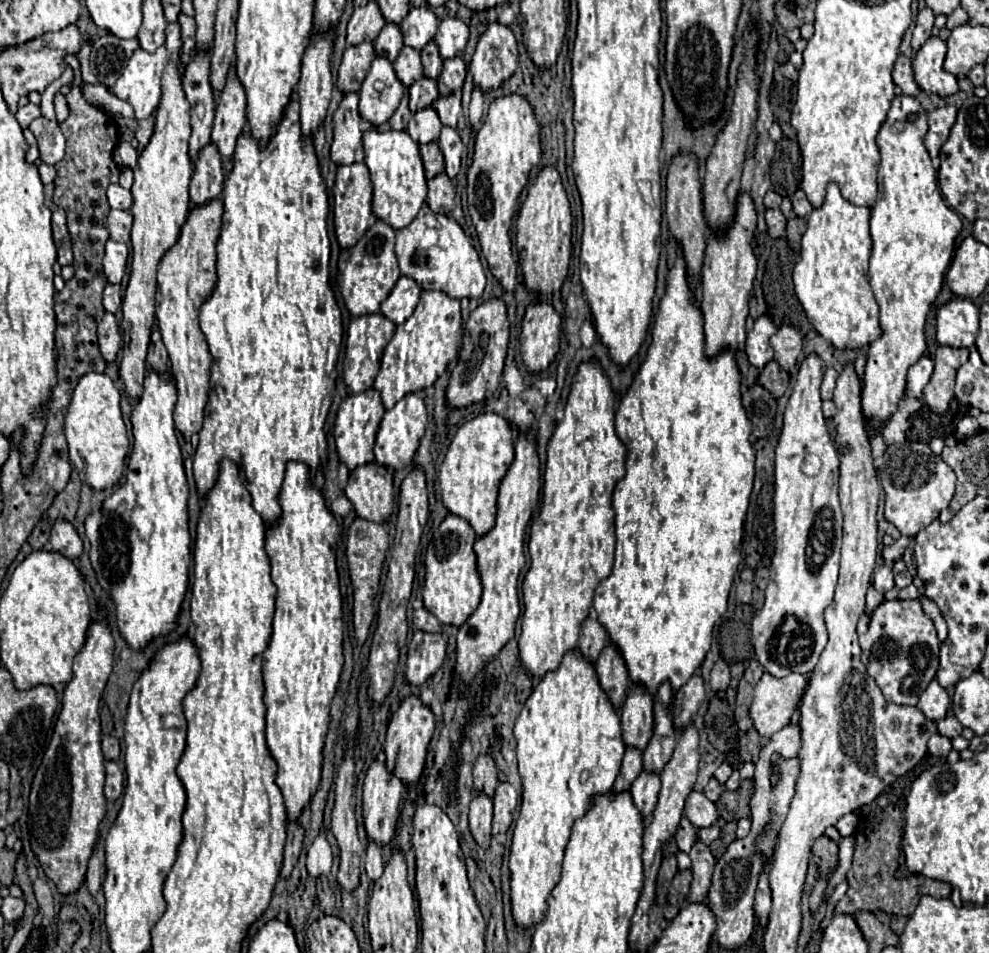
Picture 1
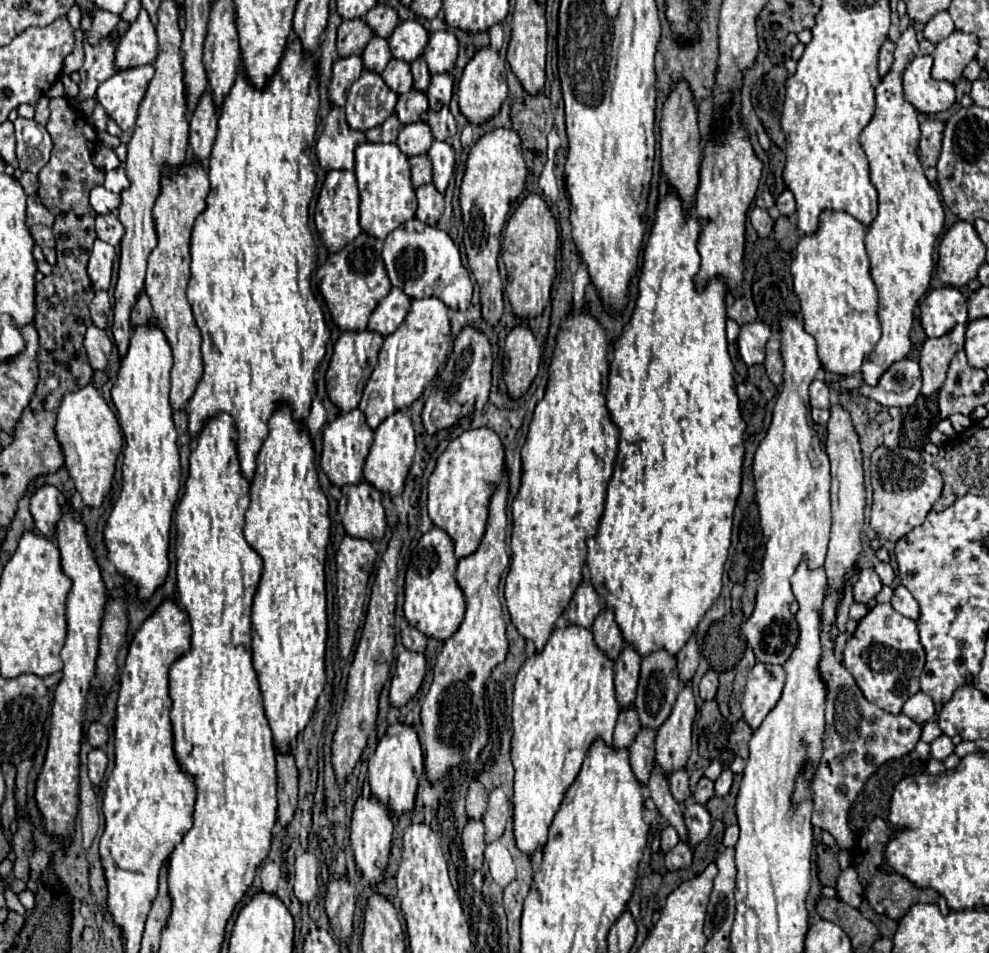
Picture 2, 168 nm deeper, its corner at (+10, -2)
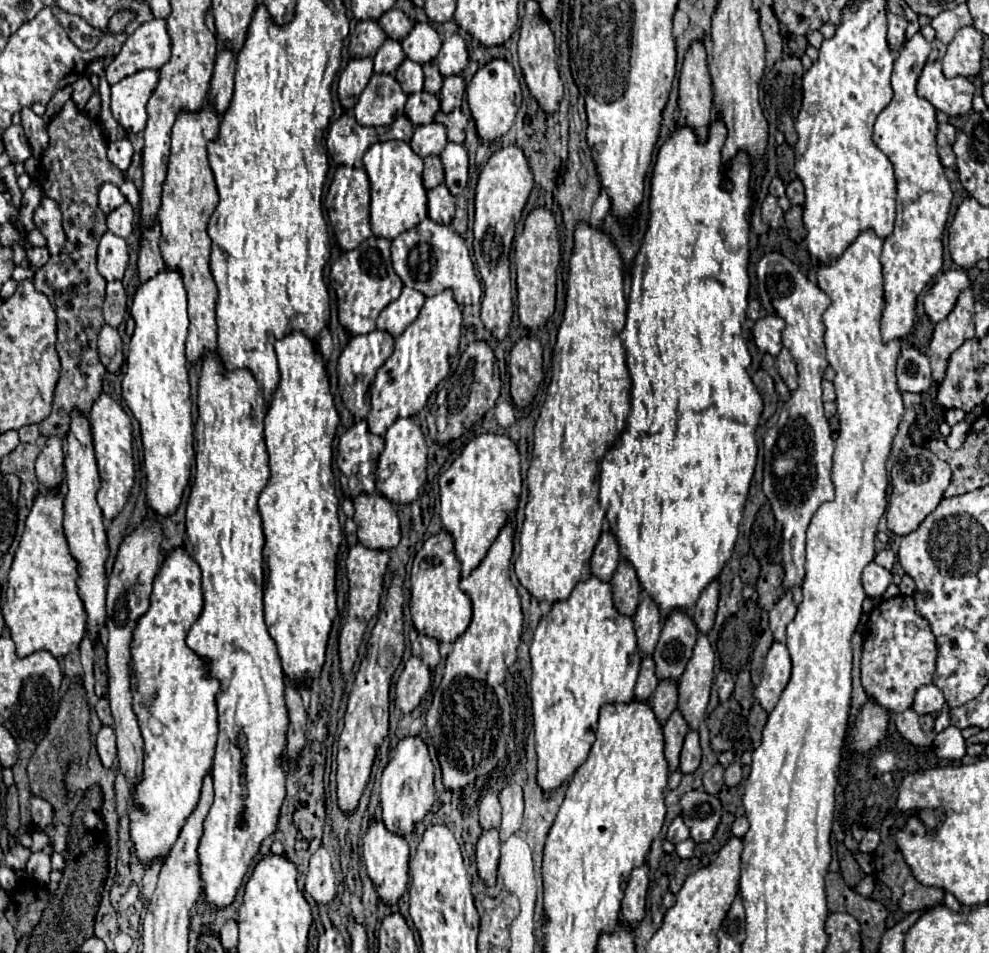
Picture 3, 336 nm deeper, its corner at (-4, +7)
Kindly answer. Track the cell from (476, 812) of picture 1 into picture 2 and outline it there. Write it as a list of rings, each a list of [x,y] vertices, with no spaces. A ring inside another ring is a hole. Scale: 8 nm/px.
[[[469,819],[463,829],[463,851],[465,851],[465,861],[479,869],[483,865],[483,821],[481,819]]]

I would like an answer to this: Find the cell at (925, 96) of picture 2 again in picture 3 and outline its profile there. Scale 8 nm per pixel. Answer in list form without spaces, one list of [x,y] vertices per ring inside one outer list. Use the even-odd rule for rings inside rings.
[[[927,62],[917,82],[917,94],[947,116],[965,116],[971,110],[973,92],[965,76],[945,78],[939,62]]]

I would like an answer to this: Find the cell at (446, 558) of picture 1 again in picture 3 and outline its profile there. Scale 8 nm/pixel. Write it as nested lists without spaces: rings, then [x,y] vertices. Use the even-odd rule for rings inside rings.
[[[439,532],[425,540],[417,552],[411,570],[411,618],[419,634],[425,634],[437,642],[455,642],[471,622],[471,600],[459,588],[461,566],[455,558],[453,538],[449,532]]]

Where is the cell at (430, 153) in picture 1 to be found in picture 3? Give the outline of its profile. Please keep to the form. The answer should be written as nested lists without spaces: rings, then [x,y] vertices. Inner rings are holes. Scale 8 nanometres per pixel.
[[[427,156],[425,158],[425,170],[423,170],[423,186],[427,190],[443,184],[443,164],[439,156]]]

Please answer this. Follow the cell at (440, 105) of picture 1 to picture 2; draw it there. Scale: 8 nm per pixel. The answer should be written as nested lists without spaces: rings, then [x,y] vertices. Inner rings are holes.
[[[441,107],[437,113],[433,113],[433,111],[425,111],[425,113],[421,115],[421,119],[431,127],[433,137],[439,139],[439,141],[447,141],[447,139],[451,139],[451,137],[455,135],[455,131],[457,131],[457,127],[455,127],[455,119],[453,119],[449,107]]]

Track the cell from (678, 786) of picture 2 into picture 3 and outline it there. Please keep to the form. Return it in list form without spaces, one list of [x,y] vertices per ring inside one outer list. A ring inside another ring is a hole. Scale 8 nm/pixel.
[[[697,730],[687,732],[679,760],[681,760],[679,770],[683,774],[691,774],[697,770],[697,766],[701,762],[701,746],[699,746],[699,732]]]

